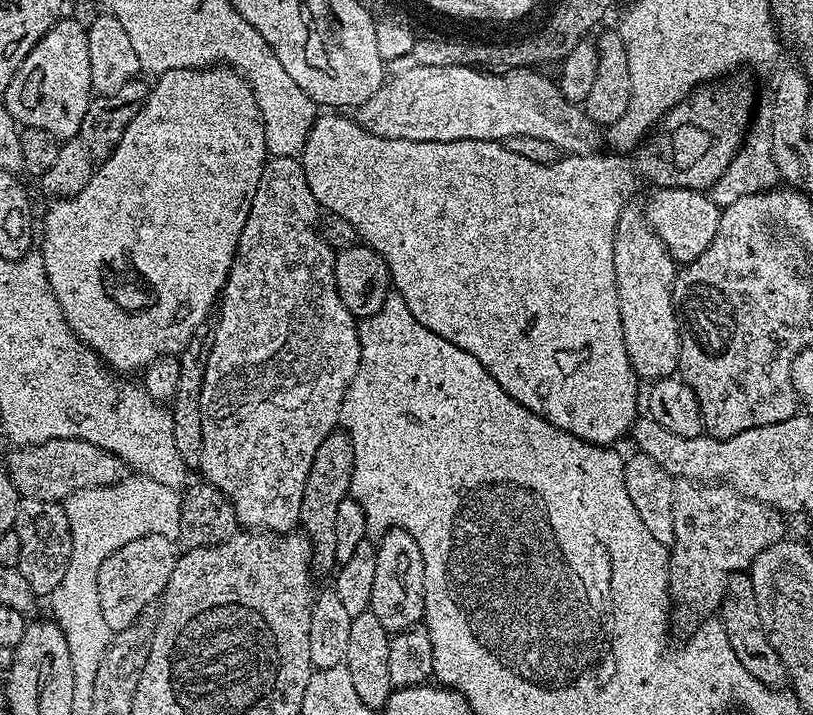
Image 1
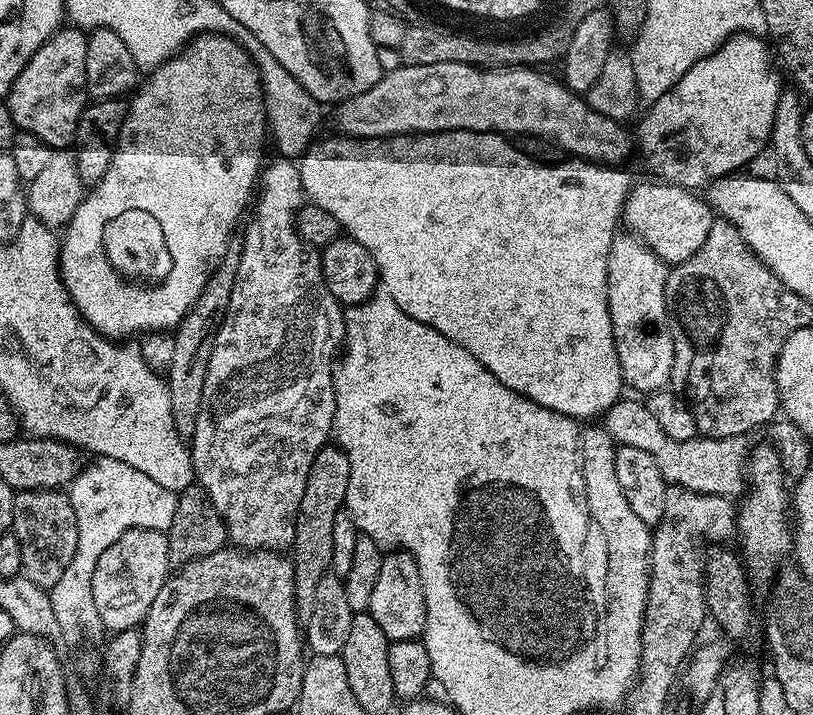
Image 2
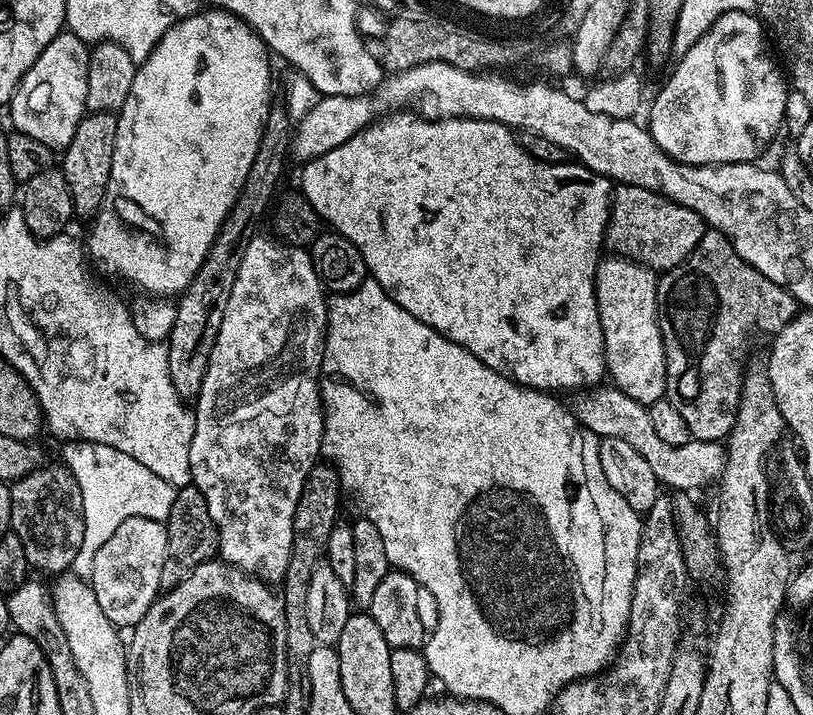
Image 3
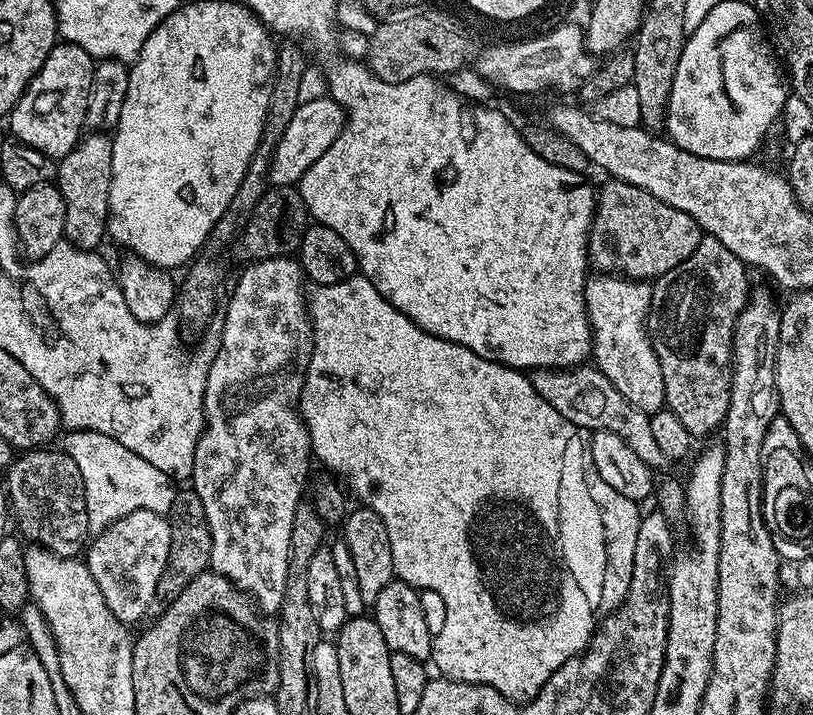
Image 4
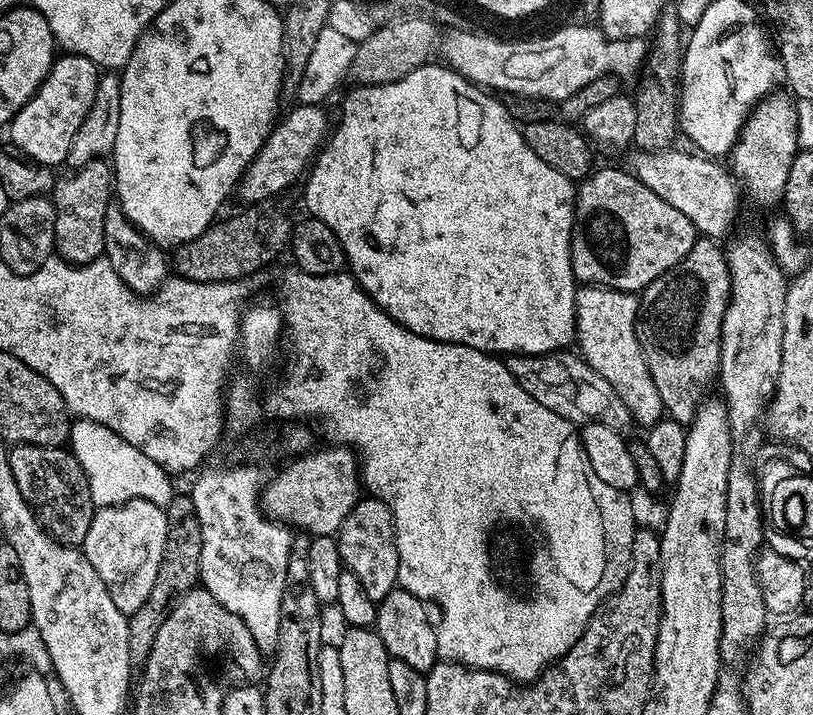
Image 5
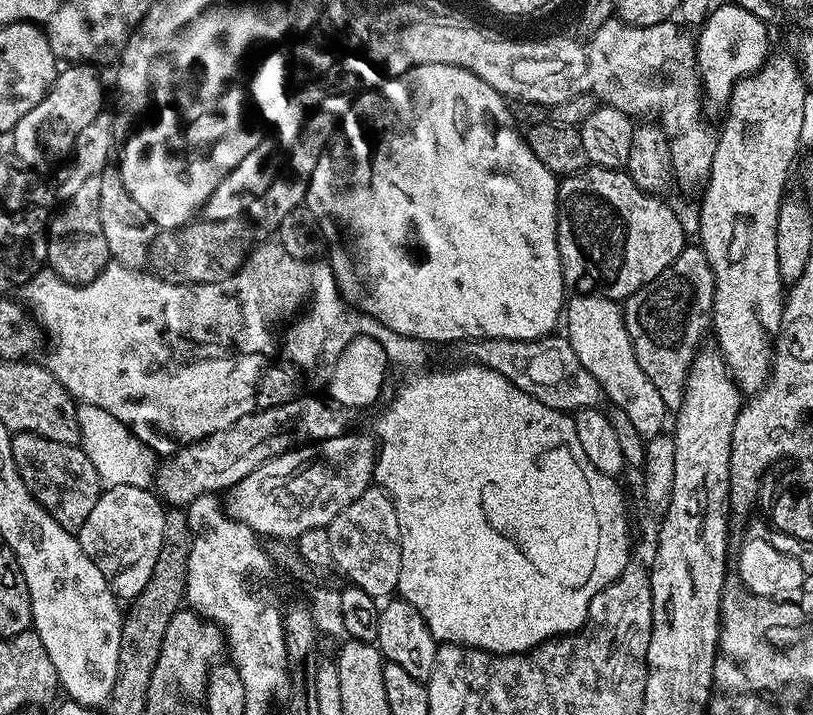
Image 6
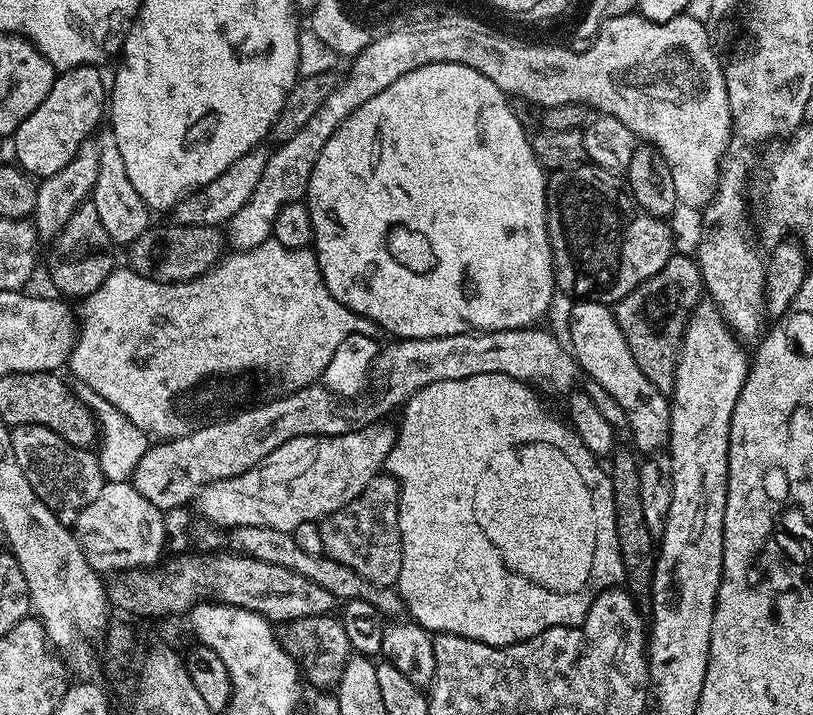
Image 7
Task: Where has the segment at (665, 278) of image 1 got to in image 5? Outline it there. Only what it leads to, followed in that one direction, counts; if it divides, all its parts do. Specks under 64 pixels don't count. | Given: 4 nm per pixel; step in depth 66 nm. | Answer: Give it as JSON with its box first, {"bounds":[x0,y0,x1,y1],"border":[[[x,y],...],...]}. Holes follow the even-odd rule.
{"bounds":[576,284,666,425],"border":[[[585,284],[576,290],[576,339],[579,355],[583,356],[591,368],[598,370],[606,382],[622,398],[622,406],[630,410],[633,421],[638,425],[657,424],[665,419],[666,413],[662,406],[662,397],[658,394],[658,386],[654,386],[654,378],[650,378],[650,366],[646,366],[646,358],[642,358],[642,346],[638,346],[636,333],[636,312],[640,301],[633,293],[619,292],[613,288],[598,288],[594,284]]]}

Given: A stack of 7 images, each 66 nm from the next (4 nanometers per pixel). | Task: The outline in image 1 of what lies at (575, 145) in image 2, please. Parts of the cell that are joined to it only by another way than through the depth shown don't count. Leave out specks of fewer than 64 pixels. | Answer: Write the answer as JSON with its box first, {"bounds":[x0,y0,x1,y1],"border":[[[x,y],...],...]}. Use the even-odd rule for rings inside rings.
{"bounds":[354,64,602,154],"border":[[[416,64],[396,77],[389,79],[366,102],[358,105],[354,112],[356,123],[361,124],[371,136],[387,140],[409,140],[410,142],[454,142],[455,140],[508,141],[511,136],[546,138],[568,154],[592,154],[602,144],[601,129],[584,112],[583,107],[572,104],[560,93],[555,79],[543,76],[543,71],[531,67],[504,70],[497,74],[492,70],[481,70],[473,66],[422,66]]]}

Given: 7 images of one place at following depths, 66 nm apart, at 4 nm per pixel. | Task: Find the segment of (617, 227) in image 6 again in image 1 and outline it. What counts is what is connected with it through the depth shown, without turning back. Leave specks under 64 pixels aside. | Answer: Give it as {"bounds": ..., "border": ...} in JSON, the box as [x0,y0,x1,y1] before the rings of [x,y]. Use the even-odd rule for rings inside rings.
{"bounds":[642,187,721,262],"border":[[[657,187],[653,192],[656,193],[649,198],[648,205],[643,205],[642,211],[654,234],[658,234],[673,260],[687,262],[698,258],[714,242],[721,205],[715,204],[707,191],[694,188]]]}

